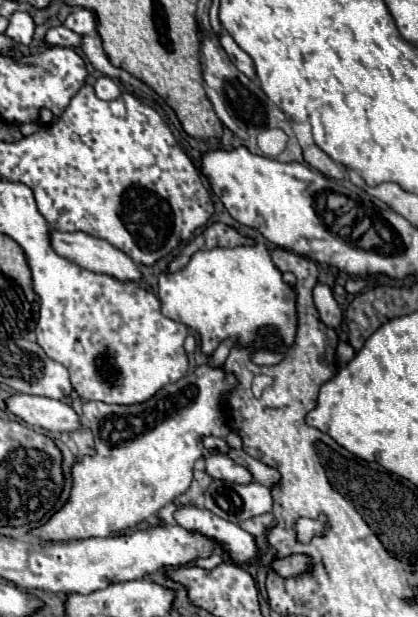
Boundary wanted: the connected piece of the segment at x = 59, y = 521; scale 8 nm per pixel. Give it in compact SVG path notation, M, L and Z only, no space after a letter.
M200 365L194 373L162 387L154 397L136 405L110 405L102 401L88 401L82 405L84 419L94 437L94 455L76 457L72 473L72 489L68 501L56 511L46 525L30 529L30 535L46 541L80 541L90 537L110 537L138 523L148 521L150 525L162 525L160 509L170 503L178 493L184 493L192 481L194 461L206 455L202 439L216 435L226 439L230 427L222 415L222 401L234 389L236 379L226 377L222 369L210 369Z

